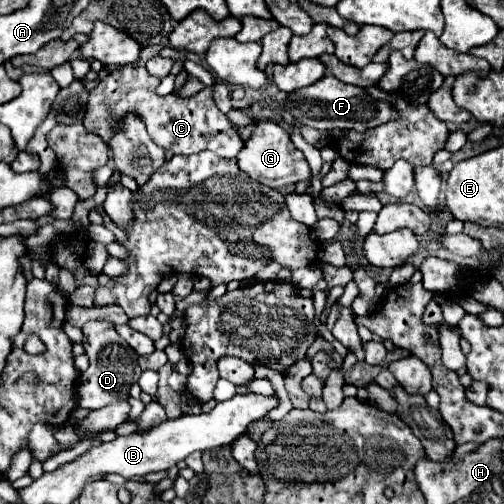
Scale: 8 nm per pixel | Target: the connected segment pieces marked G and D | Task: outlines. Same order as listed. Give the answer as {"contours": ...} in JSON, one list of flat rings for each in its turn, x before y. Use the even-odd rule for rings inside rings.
{"contours":[[[258,121,250,139,244,143,244,149,238,153,238,167,248,173,248,177,272,187,292,187,298,181,310,181,310,167,302,155,300,149,294,147,290,141,290,135,284,127,272,123,272,121]],[[90,321,82,327,82,331,84,331,84,351,90,359,90,367,84,373,80,373,78,383,76,383,78,405,94,411,114,401,126,399,130,395,130,385,134,385,142,373,142,369,138,367,136,351,120,339,112,323]]]}

